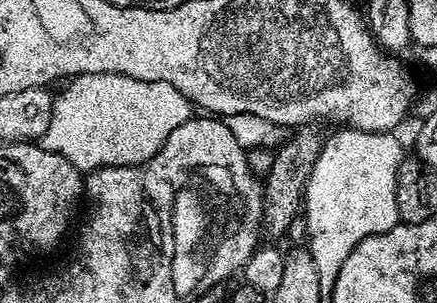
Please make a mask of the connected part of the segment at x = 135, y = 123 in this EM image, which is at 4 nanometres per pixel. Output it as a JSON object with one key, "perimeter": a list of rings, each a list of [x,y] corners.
{"perimeter":[[[82,73],[79,77],[72,77],[67,86],[60,93],[54,94],[51,102],[51,118],[47,133],[41,139],[45,151],[53,151],[86,175],[95,169],[117,167],[118,165],[144,165],[181,127],[181,123],[191,120],[193,106],[169,83],[160,81],[142,81],[126,77],[120,73]]]}

